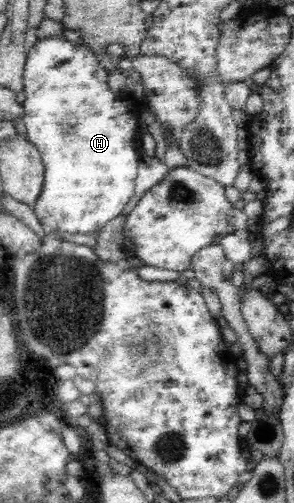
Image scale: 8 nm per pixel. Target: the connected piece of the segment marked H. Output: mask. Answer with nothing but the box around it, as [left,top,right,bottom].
[23,37,146,236]

